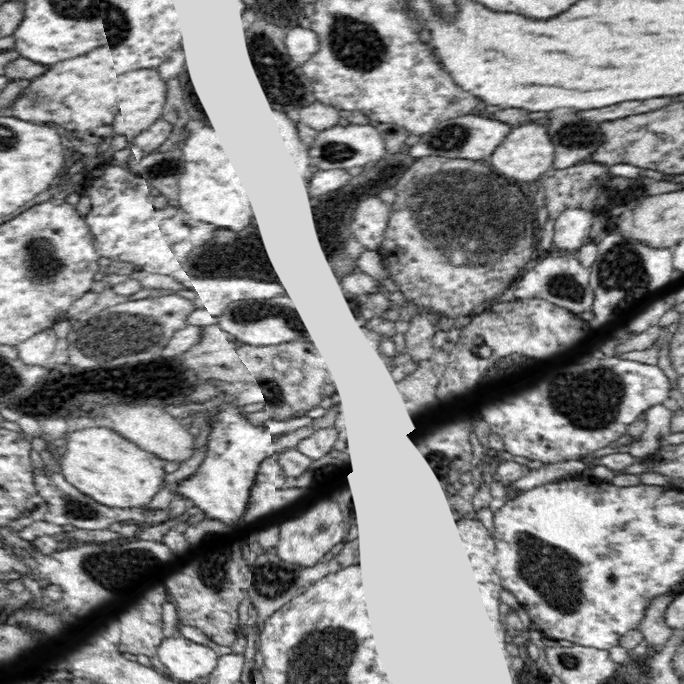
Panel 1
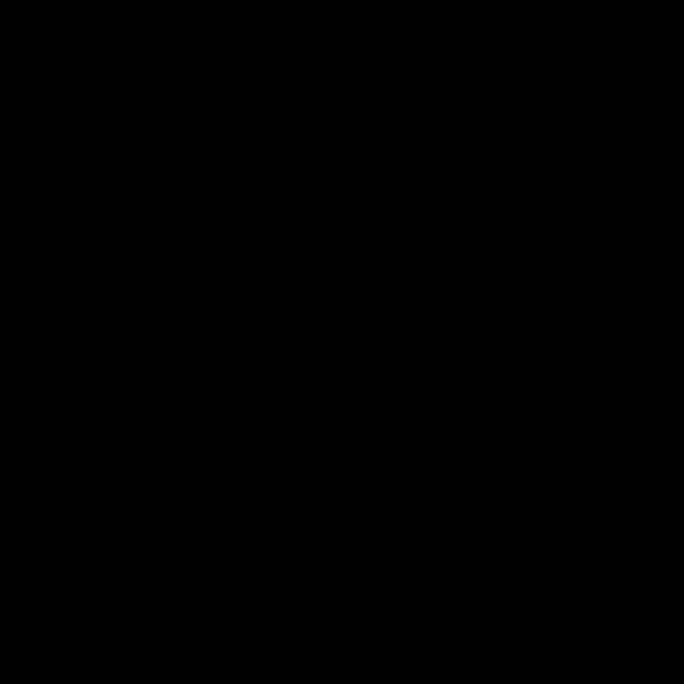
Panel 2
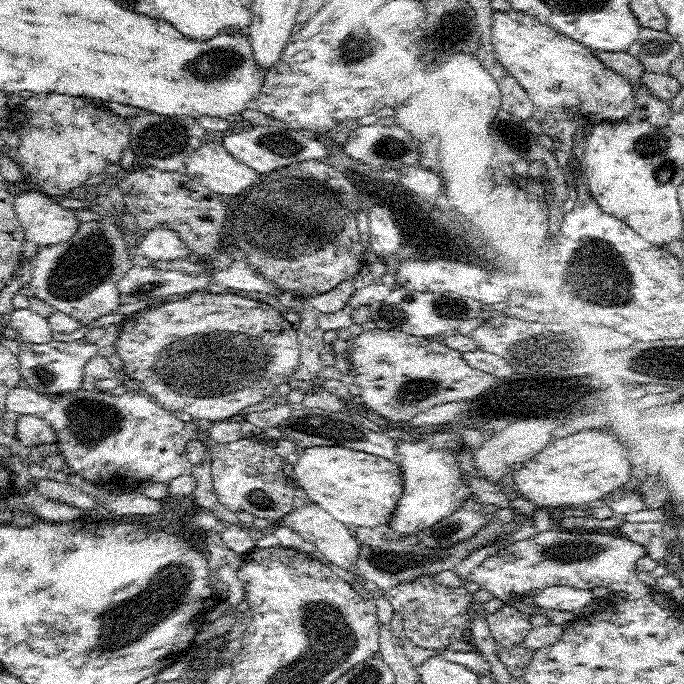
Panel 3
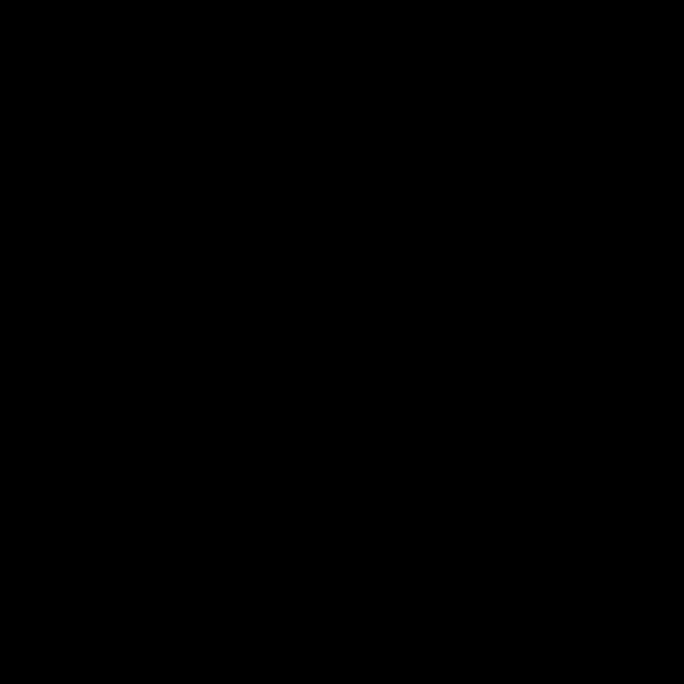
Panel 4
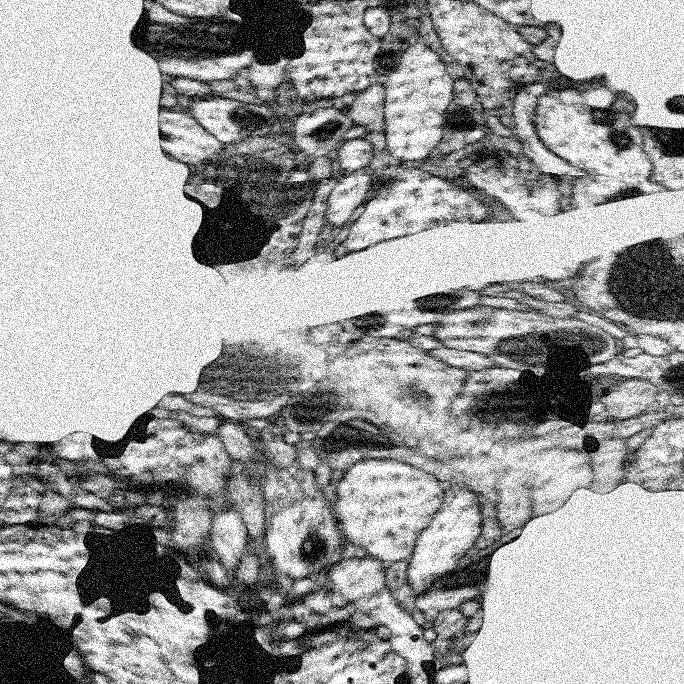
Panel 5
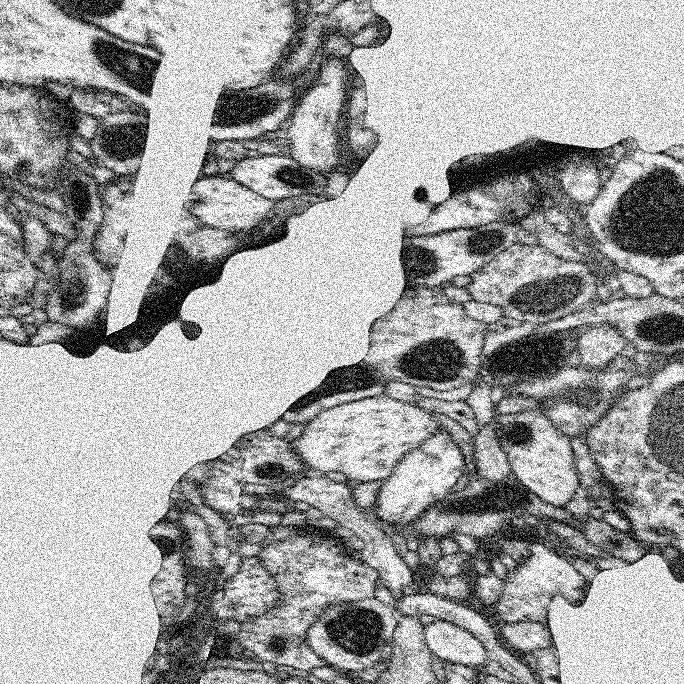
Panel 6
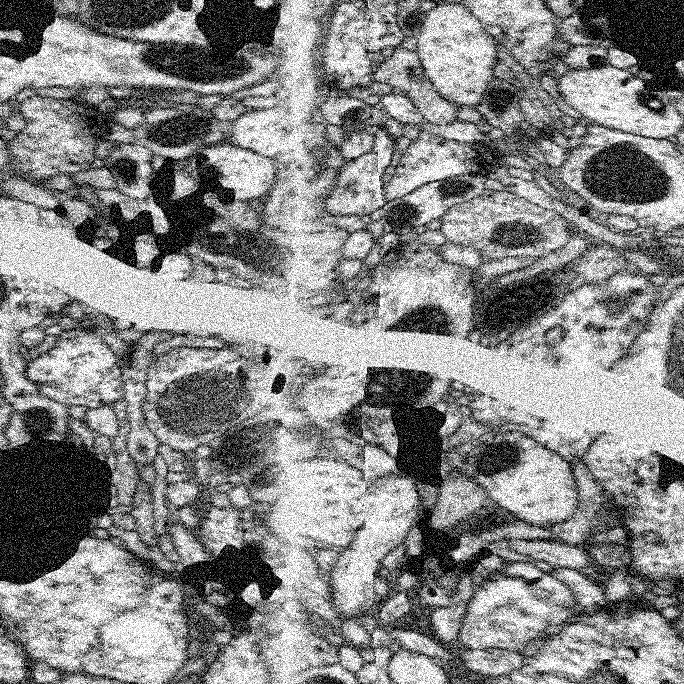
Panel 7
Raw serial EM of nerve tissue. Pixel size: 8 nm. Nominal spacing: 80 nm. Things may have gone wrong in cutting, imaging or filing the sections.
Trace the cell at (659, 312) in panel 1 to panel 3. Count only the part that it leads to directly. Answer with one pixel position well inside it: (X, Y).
(34, 329)

